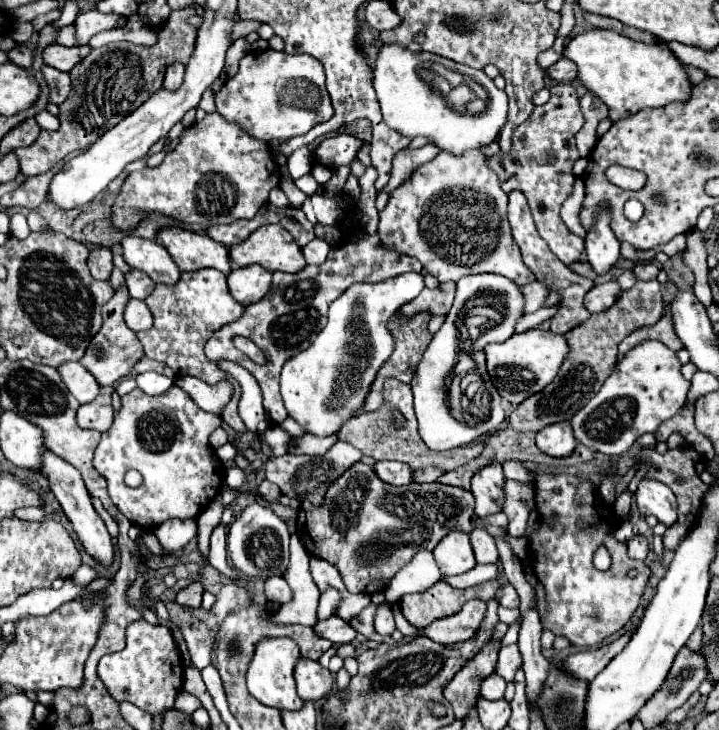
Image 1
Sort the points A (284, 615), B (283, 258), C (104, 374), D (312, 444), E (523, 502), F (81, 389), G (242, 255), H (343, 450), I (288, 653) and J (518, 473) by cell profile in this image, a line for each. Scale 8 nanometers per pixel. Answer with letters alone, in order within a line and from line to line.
A
B G
C
D
E
F
H
I
J

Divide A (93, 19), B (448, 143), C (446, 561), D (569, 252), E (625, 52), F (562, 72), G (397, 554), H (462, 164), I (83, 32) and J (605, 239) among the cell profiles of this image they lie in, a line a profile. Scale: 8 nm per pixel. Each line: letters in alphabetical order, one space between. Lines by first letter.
A I
B
C
D
E
F
G
H
J

